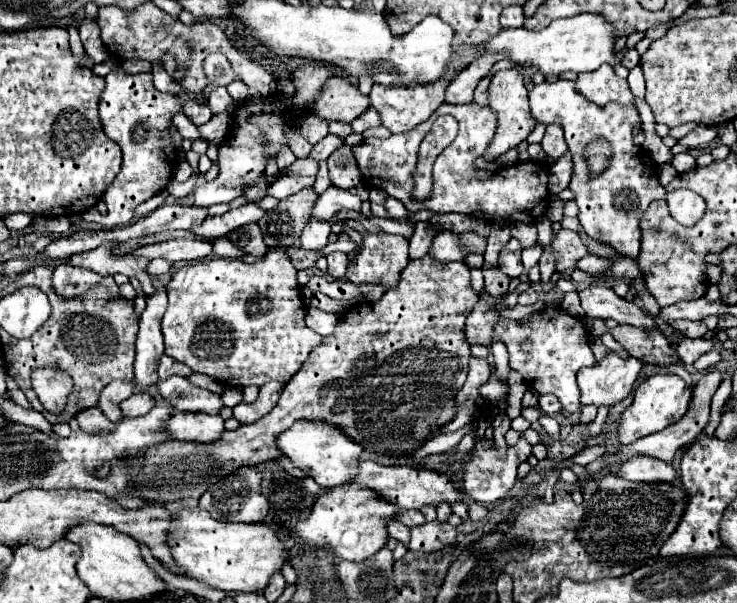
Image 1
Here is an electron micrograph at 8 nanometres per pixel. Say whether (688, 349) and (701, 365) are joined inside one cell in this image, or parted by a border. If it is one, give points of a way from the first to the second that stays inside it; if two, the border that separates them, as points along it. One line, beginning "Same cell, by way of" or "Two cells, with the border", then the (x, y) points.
Two cells, with the border (693, 365), (694, 362), (700, 356), (702, 356), (704, 353), (708, 352), (713, 348), (715, 340)

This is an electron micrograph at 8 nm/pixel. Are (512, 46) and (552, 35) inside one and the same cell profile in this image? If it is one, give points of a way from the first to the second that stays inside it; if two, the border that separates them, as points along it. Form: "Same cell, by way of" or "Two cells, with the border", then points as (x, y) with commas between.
Same cell, by way of (532, 43)

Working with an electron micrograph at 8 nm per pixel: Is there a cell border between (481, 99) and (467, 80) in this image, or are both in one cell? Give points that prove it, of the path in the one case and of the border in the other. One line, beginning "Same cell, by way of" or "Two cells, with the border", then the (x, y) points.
Two cells, with the border (472, 103), (473, 92), (475, 91), (477, 84), (484, 77), (490, 76)

